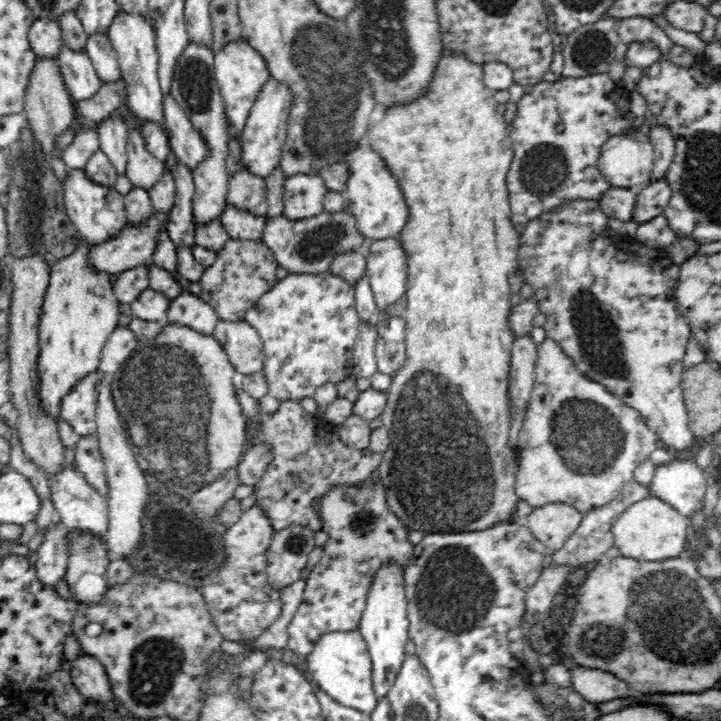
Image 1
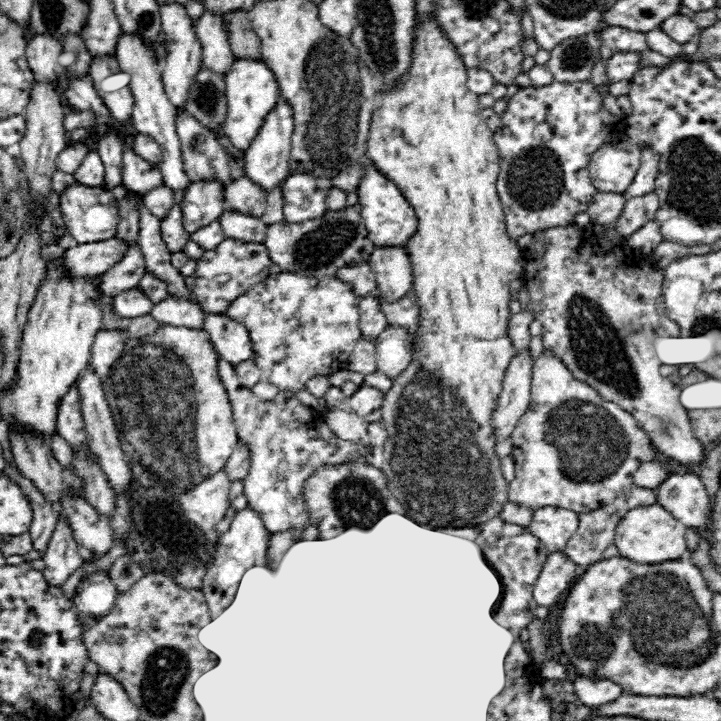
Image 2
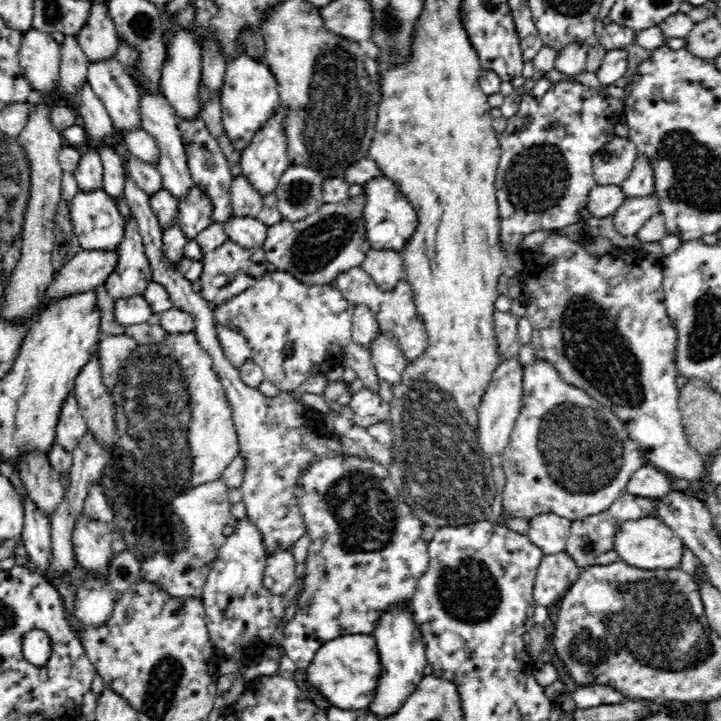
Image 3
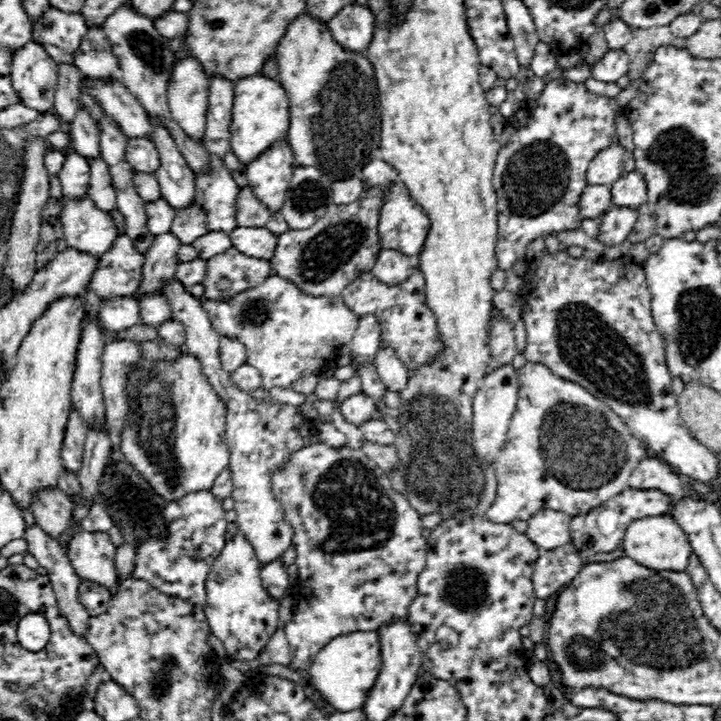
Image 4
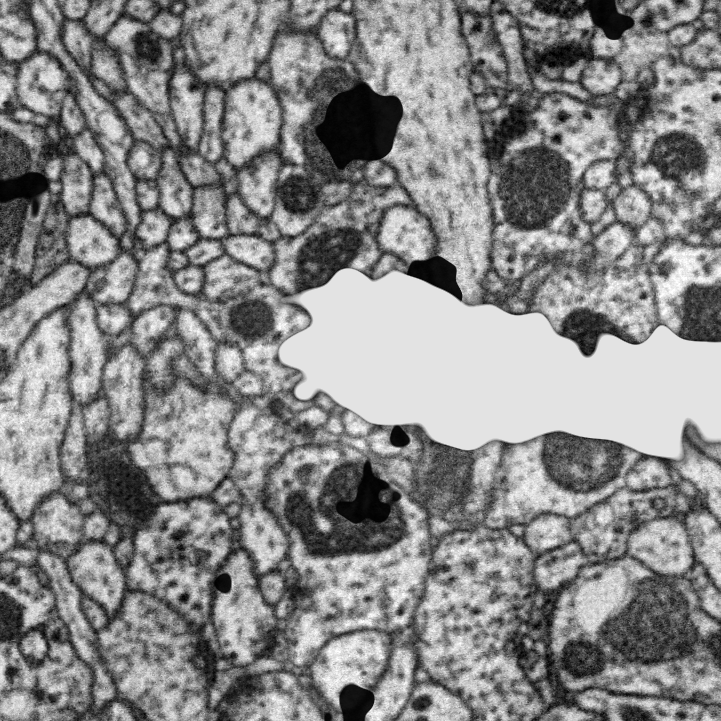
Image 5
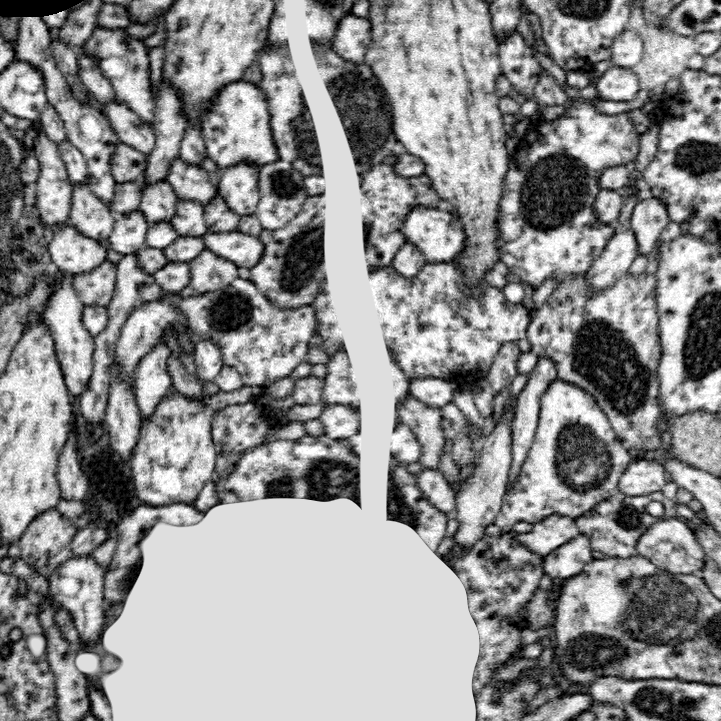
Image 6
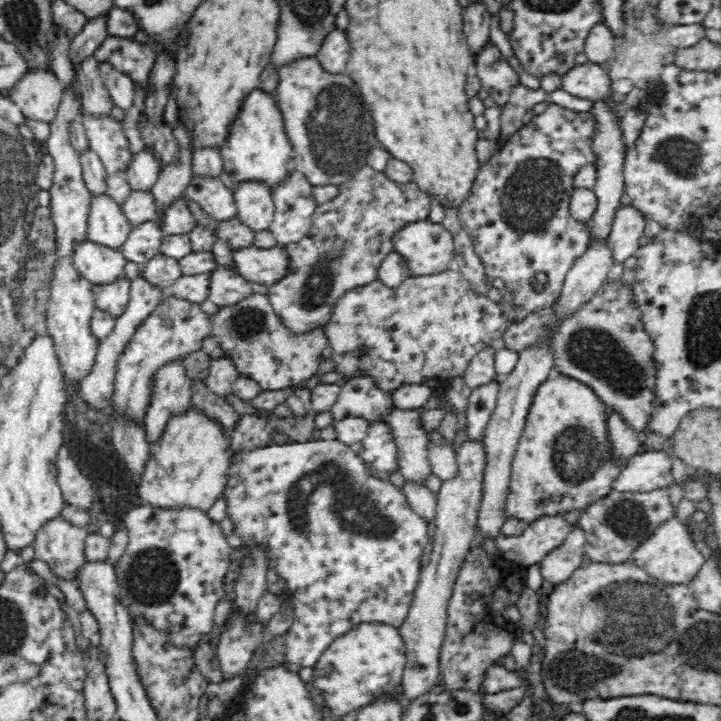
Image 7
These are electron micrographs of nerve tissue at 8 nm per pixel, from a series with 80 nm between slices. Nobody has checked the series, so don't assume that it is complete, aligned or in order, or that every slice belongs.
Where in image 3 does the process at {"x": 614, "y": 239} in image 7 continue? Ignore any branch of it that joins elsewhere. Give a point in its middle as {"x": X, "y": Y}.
{"x": 641, "y": 184}

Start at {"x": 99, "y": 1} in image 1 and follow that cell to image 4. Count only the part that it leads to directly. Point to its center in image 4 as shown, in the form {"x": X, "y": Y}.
{"x": 95, "y": 60}

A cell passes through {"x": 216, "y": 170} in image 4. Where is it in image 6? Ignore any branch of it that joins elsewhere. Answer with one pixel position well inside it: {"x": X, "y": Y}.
{"x": 188, "y": 222}

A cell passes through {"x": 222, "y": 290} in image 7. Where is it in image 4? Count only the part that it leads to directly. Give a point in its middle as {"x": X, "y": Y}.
{"x": 243, "y": 273}

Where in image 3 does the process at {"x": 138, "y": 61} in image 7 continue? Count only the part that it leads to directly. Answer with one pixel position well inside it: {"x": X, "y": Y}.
{"x": 139, "y": 24}

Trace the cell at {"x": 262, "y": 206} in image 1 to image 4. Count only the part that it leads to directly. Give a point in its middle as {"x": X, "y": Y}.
{"x": 250, "y": 213}

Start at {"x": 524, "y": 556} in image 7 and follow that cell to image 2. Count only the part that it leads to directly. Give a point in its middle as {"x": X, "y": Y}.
{"x": 554, "y": 527}

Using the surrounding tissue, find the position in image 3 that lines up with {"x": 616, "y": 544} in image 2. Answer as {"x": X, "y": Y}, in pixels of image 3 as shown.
{"x": 612, "y": 549}

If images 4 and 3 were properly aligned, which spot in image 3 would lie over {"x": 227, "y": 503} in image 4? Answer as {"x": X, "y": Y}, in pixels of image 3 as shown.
{"x": 233, "y": 503}

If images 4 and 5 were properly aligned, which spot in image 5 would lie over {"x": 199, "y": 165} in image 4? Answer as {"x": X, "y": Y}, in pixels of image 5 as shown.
{"x": 195, "y": 164}

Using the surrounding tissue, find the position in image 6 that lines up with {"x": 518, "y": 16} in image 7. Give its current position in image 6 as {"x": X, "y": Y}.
{"x": 545, "y": 20}

